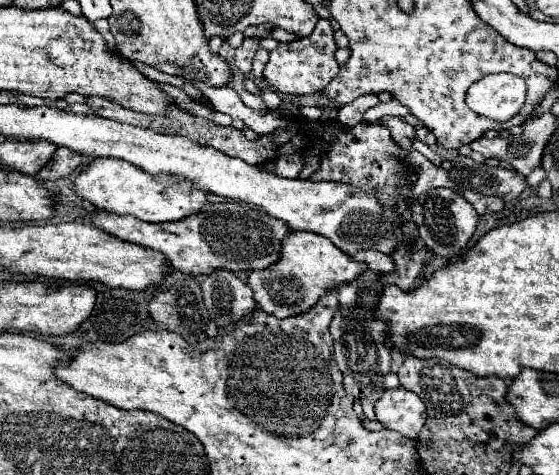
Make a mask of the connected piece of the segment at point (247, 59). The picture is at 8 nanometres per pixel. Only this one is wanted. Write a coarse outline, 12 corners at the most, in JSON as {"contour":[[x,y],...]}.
{"contour":[[246,38],[236,48],[234,64],[242,74],[252,72],[258,38]]}

